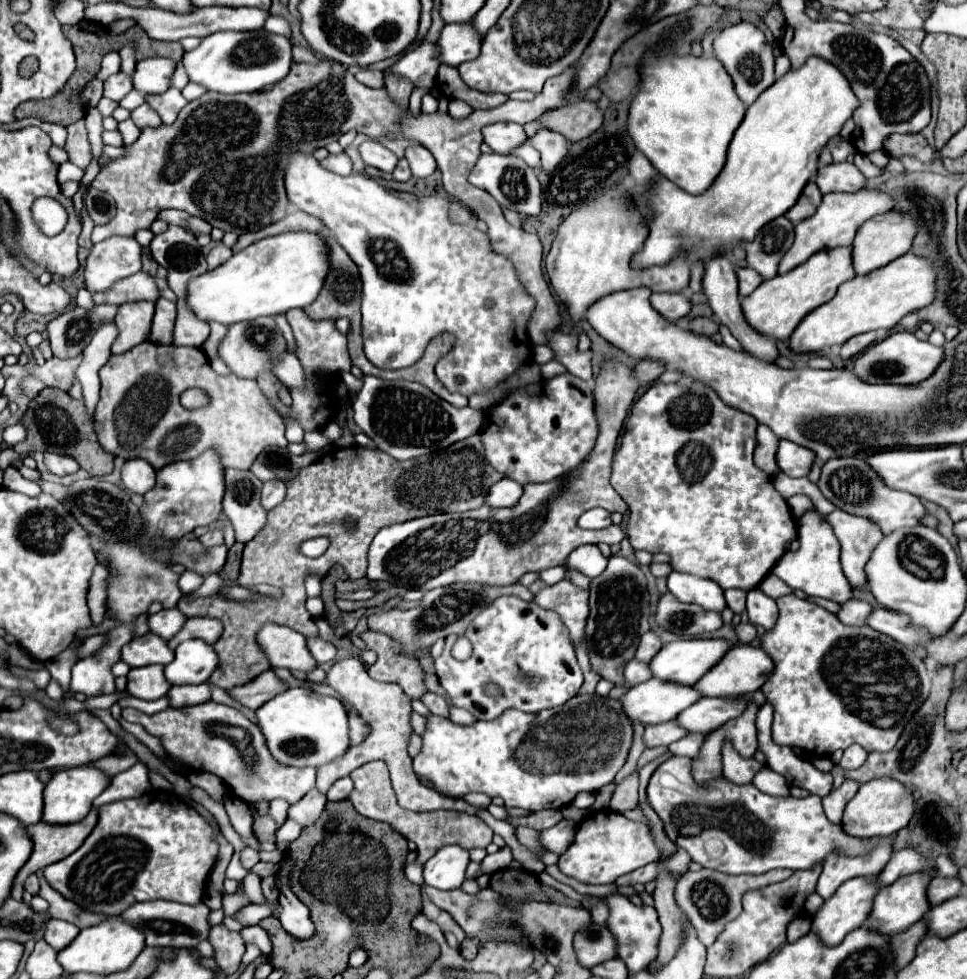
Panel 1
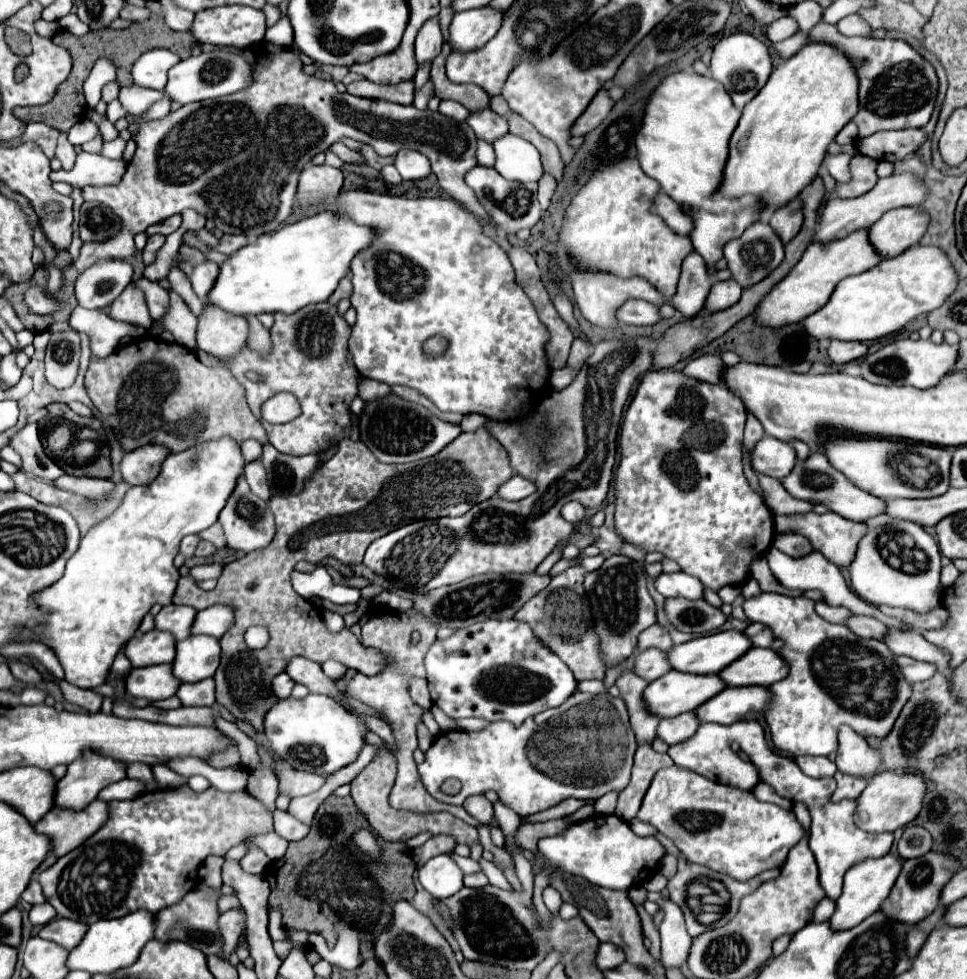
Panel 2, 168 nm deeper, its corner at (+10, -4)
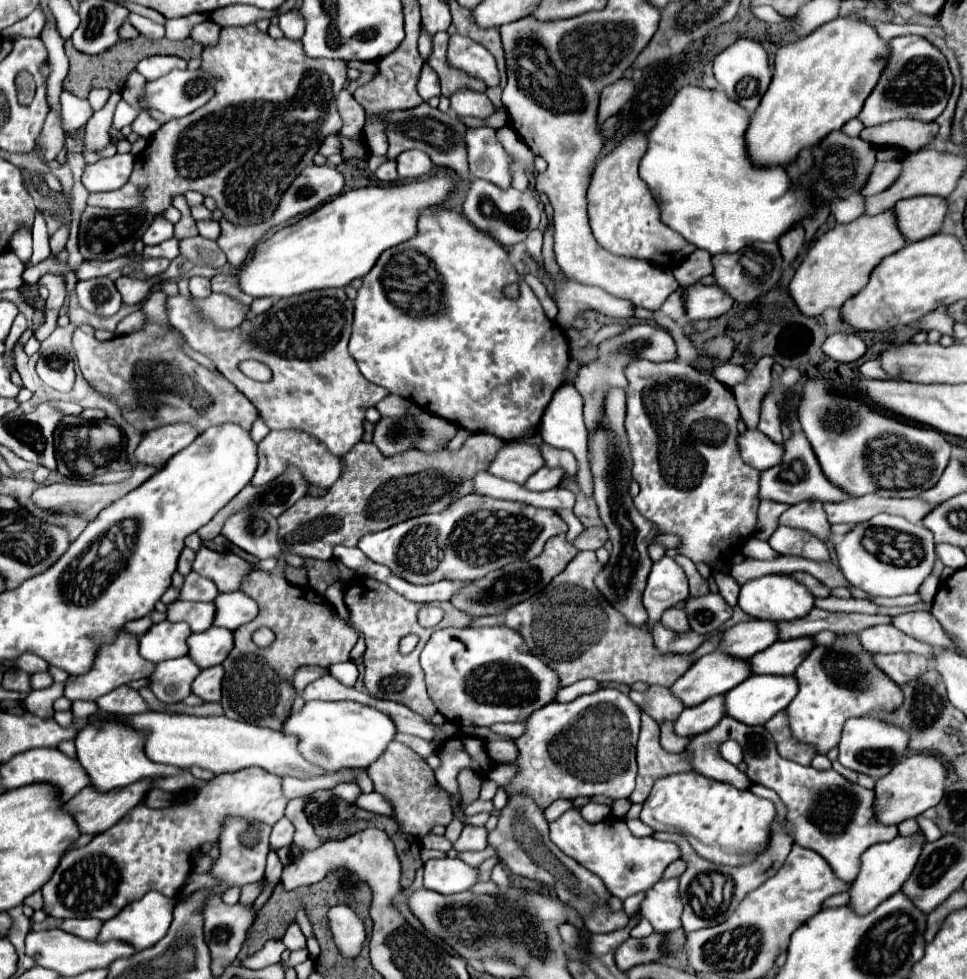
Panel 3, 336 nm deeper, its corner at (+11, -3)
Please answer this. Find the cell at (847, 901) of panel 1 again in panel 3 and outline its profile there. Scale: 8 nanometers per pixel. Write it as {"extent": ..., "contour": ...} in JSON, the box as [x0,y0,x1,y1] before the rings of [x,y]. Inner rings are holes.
{"extent":[850,832,926,914],"contour":[[[916,832],[912,836],[898,834],[890,842],[878,842],[874,846],[870,846],[862,854],[862,870],[850,888],[850,906],[858,914],[866,914],[866,912],[872,912],[886,898],[896,894],[902,888],[902,884],[908,880],[908,876],[912,874],[914,864],[918,862],[918,856],[920,856],[924,844],[926,844],[924,832]]]}

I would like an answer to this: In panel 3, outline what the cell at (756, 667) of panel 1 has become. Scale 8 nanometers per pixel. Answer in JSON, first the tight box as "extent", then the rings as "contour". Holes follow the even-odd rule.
{"extent":[750,636,816,676],"contour":[[[802,636],[786,642],[776,642],[764,652],[754,654],[750,660],[754,674],[776,674],[776,676],[788,676],[794,674],[794,670],[802,664],[802,658],[806,658],[812,648],[816,646],[812,636]]]}

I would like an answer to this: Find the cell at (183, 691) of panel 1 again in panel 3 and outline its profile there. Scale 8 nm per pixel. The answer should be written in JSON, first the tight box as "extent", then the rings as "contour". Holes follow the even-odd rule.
{"extent":[192,664,224,702],"contour":[[[218,664],[214,668],[206,668],[198,674],[198,678],[192,684],[192,692],[206,702],[220,702],[220,690],[222,690],[222,678],[224,668]]]}

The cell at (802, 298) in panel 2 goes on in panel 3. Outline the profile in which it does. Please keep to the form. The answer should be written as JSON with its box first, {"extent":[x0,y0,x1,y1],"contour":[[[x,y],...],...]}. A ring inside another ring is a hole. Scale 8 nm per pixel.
{"extent":[788,208,908,316],"contour":[[[894,208],[884,210],[876,216],[860,216],[850,224],[836,224],[822,238],[814,242],[806,258],[794,272],[788,292],[800,306],[802,314],[818,316],[826,308],[840,308],[846,300],[856,296],[870,280],[872,270],[882,262],[882,258],[896,254],[908,244],[896,224]]]}

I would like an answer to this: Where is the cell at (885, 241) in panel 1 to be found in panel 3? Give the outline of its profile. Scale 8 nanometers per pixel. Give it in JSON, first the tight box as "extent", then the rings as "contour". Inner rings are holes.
{"extent":[896,196,946,242],"contour":[[[914,196],[900,200],[896,204],[898,228],[908,242],[924,240],[926,236],[940,232],[946,210],[946,198],[940,196]]]}

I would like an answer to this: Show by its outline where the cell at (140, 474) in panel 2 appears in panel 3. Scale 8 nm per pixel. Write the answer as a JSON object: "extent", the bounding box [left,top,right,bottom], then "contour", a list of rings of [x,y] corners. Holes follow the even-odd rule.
{"extent":[134,422,198,466],"contour":[[[188,422],[160,426],[144,434],[140,446],[134,452],[136,462],[146,462],[152,466],[164,466],[176,452],[190,446],[198,436],[198,430]]]}

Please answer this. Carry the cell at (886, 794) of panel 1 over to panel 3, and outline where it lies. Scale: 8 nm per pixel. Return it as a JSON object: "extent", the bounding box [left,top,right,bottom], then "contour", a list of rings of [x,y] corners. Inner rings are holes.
{"extent":[874,754,946,824],"contour":[[[914,754],[906,756],[902,762],[898,762],[890,774],[882,776],[876,782],[876,802],[874,812],[878,814],[878,820],[882,824],[900,824],[906,818],[916,818],[924,810],[936,806],[946,788],[946,766],[938,756],[930,754]]]}

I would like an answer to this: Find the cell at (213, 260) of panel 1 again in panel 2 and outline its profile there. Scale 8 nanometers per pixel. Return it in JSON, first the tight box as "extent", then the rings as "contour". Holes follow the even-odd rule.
{"extent":[189,259,219,299],"contour":[[[207,259],[207,261],[199,263],[199,265],[193,269],[193,273],[189,275],[191,285],[193,285],[193,291],[195,291],[201,299],[207,297],[207,291],[209,291],[209,287],[213,287],[213,281],[215,281],[217,273],[219,273],[219,265],[217,265],[215,261]]]}

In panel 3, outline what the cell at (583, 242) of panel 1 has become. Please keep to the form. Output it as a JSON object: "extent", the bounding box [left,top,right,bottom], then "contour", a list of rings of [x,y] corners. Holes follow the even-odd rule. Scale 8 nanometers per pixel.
{"extent":[588,130,696,270],"contour":[[[640,130],[630,132],[610,154],[606,154],[594,170],[588,188],[588,216],[598,244],[612,254],[642,258],[672,270],[696,250],[694,244],[684,240],[678,232],[662,224],[658,204],[654,202],[646,182],[638,176],[638,164],[648,150],[648,136]]]}

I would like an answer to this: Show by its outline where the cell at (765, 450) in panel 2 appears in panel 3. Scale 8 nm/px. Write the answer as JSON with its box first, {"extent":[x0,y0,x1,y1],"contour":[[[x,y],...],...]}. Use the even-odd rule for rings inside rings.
{"extent":[738,430,782,470],"contour":[[[746,430],[738,436],[738,452],[740,458],[756,470],[766,470],[782,460],[782,446],[758,430]]]}

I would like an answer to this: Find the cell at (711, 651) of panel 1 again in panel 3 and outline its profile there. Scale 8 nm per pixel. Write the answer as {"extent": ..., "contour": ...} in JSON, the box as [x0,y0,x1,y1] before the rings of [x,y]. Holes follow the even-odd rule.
{"extent":[718,620,778,658],"contour":[[[748,620],[728,628],[720,640],[718,650],[736,658],[752,658],[778,640],[778,622],[774,620]]]}

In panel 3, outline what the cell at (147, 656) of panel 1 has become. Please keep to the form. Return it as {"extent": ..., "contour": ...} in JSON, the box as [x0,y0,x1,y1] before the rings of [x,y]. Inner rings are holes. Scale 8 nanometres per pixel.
{"extent":[140,622,192,662],"contour":[[[160,622],[154,624],[140,638],[140,654],[150,662],[162,662],[188,654],[186,638],[192,634],[186,622]]]}

